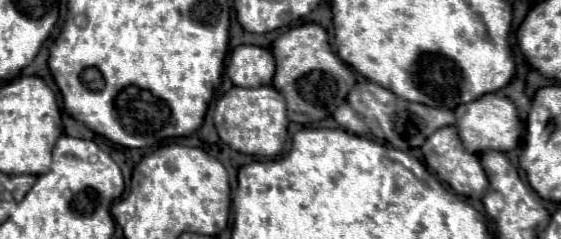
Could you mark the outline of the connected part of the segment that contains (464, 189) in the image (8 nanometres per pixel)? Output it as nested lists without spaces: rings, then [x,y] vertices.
[[[442,127],[442,129],[438,129],[434,135],[430,135],[426,139],[426,143],[420,149],[424,153],[424,159],[426,159],[428,169],[434,175],[438,175],[438,179],[442,183],[446,183],[448,187],[452,187],[458,195],[466,195],[466,197],[472,197],[472,199],[480,199],[484,195],[484,191],[488,187],[486,173],[484,173],[484,169],[480,165],[478,155],[468,153],[462,147],[462,141],[458,137],[456,127]]]

